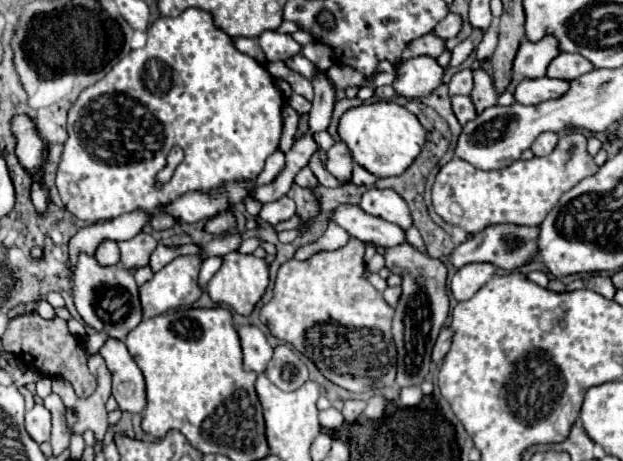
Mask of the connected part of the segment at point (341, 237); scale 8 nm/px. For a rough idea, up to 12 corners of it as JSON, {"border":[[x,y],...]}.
{"border":[[329,224],[325,234],[295,252],[307,260],[321,250],[339,250],[349,242],[349,232]]}

